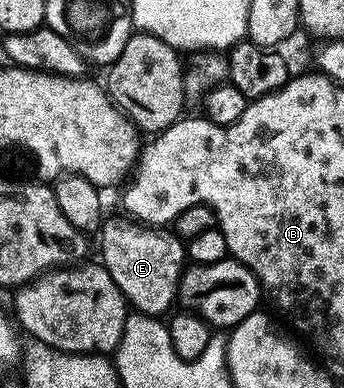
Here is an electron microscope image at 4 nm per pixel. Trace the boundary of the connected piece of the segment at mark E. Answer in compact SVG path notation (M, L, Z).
M113 219L100 228L100 262L111 273L115 285L125 294L125 302L134 312L161 317L178 298L181 273L187 266L187 247L176 234L136 221L120 223Z

